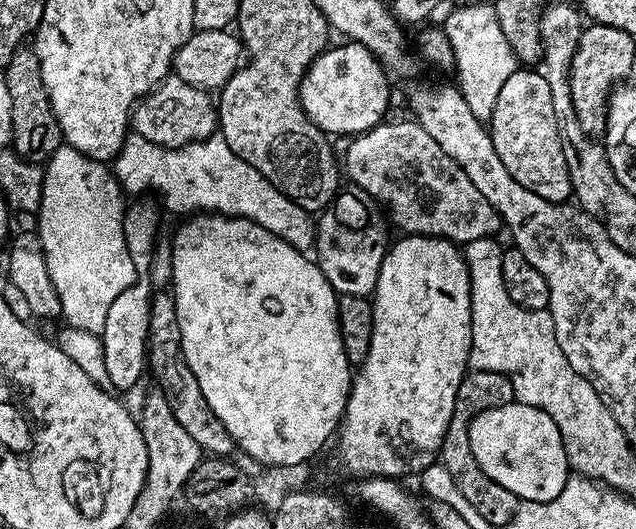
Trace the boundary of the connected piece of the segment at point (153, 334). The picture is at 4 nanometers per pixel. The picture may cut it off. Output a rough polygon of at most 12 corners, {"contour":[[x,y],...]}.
{"contour":[[150,297],[148,372],[203,453],[230,458],[212,414],[182,357],[176,302]]}

